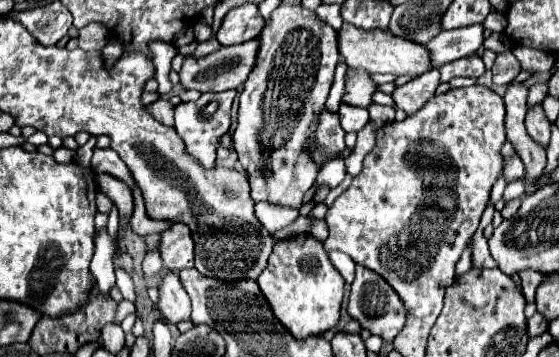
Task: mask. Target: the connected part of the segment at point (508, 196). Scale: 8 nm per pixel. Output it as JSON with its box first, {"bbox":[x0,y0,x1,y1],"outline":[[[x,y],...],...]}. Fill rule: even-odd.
{"bbox":[503,181,525,203],"outline":[[[513,181],[513,183],[509,183],[507,187],[505,187],[505,191],[503,191],[503,201],[507,203],[507,201],[513,201],[515,197],[523,197],[523,193],[525,193],[525,181]]]}

